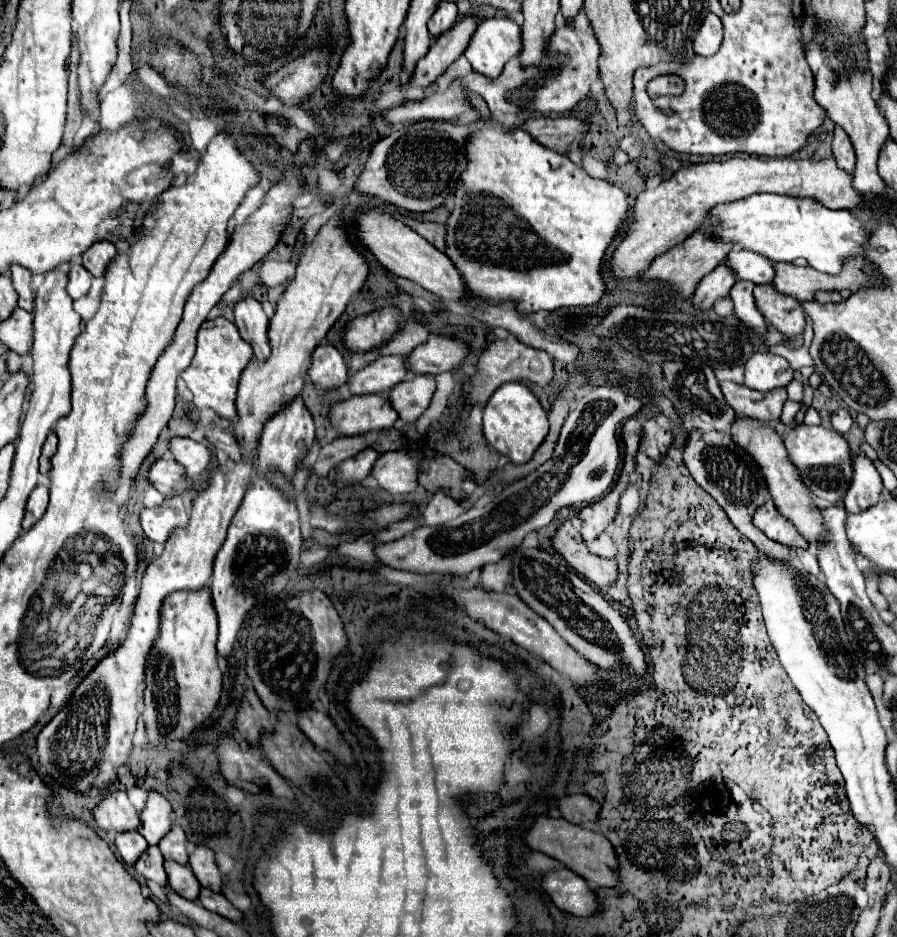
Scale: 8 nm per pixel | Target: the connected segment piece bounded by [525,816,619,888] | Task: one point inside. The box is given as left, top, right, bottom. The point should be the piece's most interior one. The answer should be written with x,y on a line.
591,855

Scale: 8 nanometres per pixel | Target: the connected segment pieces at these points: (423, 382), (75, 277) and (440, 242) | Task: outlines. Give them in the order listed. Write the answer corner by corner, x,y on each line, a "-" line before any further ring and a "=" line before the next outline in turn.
411,376
389,392
389,402
403,424
413,424
429,406
437,384
433,376
=
73,260
71,268
69,268
69,284
67,284
67,292
69,296
73,296
73,300
85,296
91,288
91,274
85,270
85,266
81,264
81,260
=
397,216
401,222
405,222
407,226
415,228
427,242
431,242
435,248
445,250
445,232
447,228
443,224
431,224
431,222
417,222
413,218
405,218
405,216

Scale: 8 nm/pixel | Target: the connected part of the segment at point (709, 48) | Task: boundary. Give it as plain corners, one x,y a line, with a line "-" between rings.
707,14
701,30
697,32
697,36
693,40
693,50
701,56
713,56
719,50
721,42
723,42
721,20
715,14

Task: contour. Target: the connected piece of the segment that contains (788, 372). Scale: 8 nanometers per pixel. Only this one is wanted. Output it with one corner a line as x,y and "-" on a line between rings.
757,352
745,364
745,386
769,392
779,386
787,386
793,380
793,370
789,362
771,352

